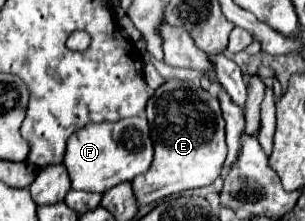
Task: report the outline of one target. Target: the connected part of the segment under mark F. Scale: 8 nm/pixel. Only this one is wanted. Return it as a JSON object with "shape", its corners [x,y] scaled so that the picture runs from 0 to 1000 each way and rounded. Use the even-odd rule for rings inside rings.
{"shape":[[[439,534],[367,552],[367,561],[295,561],[256,606],[230,615],[210,751],[223,760],[236,851],[282,869],[348,869],[367,842],[433,814],[452,787],[472,787],[505,715],[505,661],[492,633],[492,579],[479,534]],[[407,570],[407,579],[400,579]]]}

